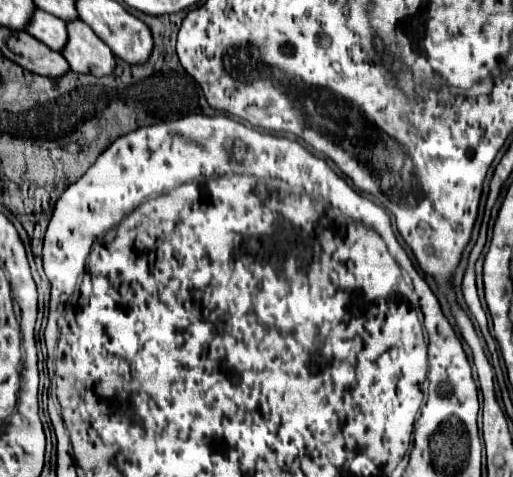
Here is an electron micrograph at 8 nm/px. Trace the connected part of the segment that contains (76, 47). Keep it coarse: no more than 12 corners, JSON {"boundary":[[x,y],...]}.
{"boundary":[[82,20],[62,54],[78,74],[110,76],[112,50]]}

